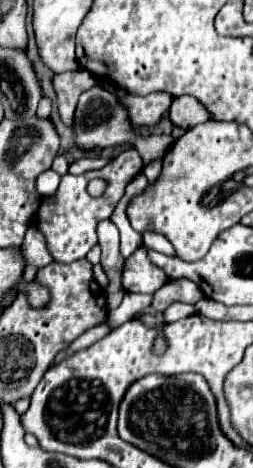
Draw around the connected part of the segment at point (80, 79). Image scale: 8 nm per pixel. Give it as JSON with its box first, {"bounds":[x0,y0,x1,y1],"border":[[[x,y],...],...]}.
{"bounds":[55,71,95,125],"border":[[[71,71],[71,73],[61,73],[55,75],[55,91],[57,91],[57,107],[59,107],[59,117],[65,125],[73,125],[73,115],[75,115],[75,107],[79,101],[79,95],[87,89],[91,89],[91,85],[95,85],[95,77],[89,71]]]}

